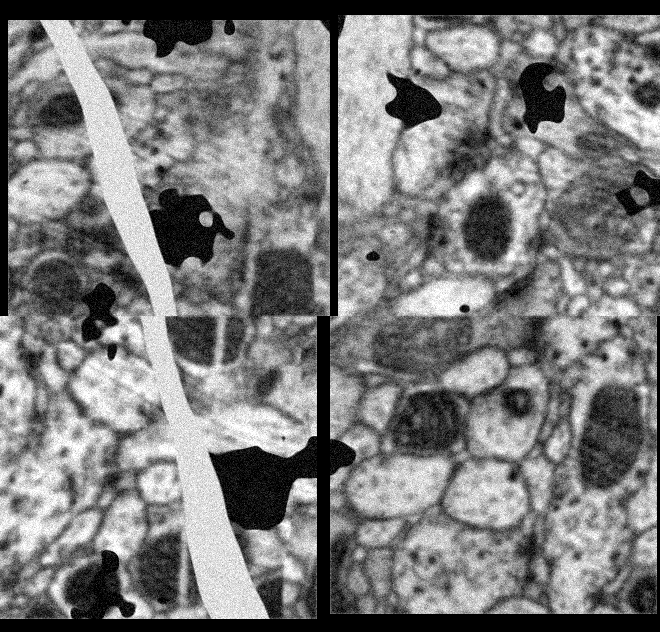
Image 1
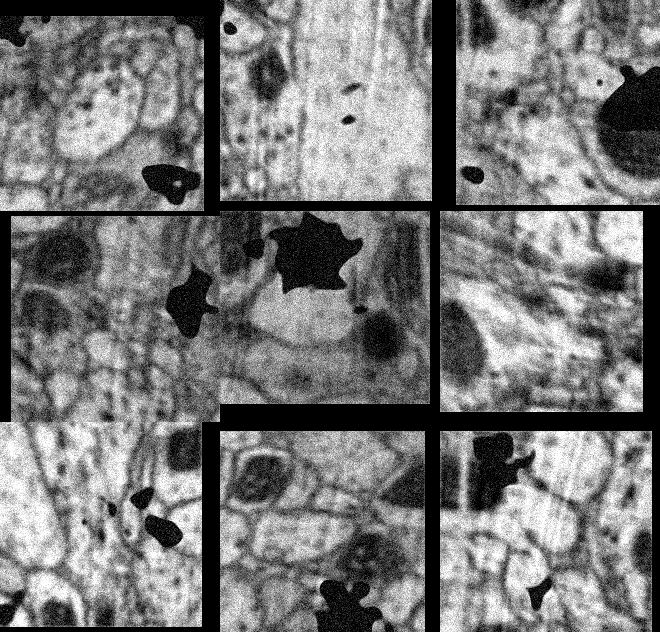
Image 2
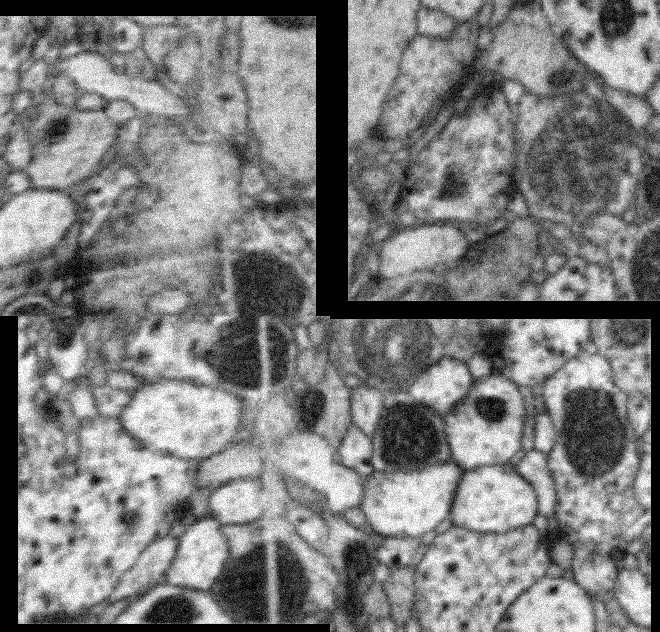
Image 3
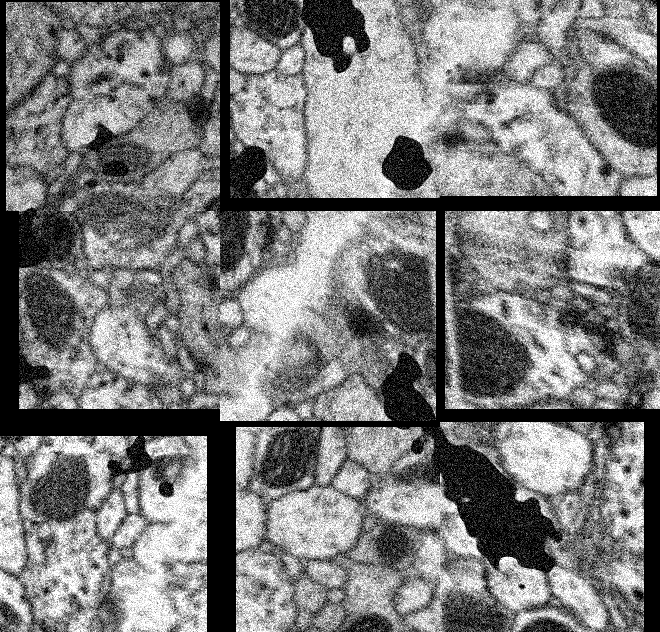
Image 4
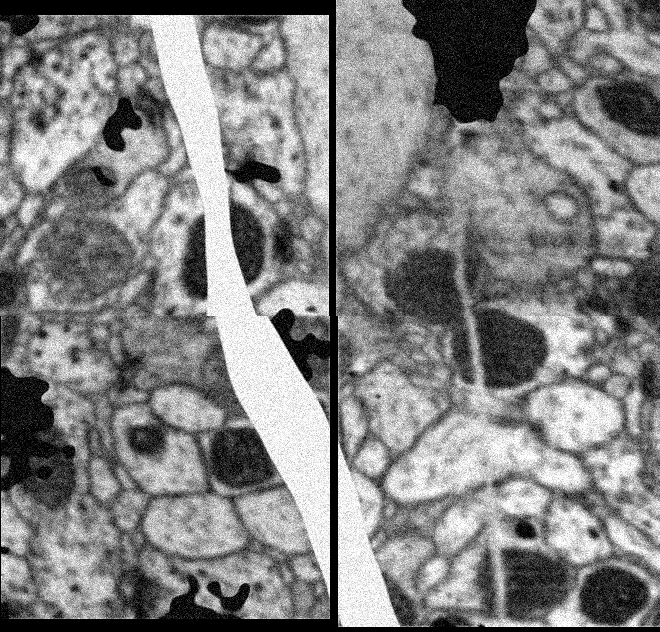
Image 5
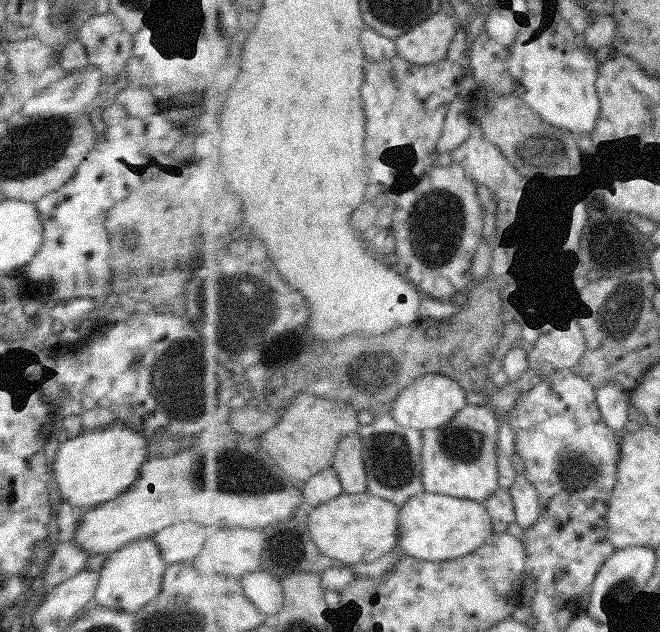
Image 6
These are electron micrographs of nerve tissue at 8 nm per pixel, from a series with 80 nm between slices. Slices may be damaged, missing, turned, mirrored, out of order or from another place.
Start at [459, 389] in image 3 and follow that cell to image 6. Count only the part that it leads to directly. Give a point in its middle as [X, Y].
[430, 401]

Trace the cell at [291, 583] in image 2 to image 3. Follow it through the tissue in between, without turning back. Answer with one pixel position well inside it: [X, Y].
[399, 585]

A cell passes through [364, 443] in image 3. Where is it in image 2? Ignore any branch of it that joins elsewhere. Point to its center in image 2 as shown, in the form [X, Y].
[328, 500]

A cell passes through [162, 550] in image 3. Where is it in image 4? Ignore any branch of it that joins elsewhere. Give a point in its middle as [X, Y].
[579, 594]

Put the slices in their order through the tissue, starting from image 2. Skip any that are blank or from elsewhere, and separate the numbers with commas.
2, 6, 4, 5, 1, 3

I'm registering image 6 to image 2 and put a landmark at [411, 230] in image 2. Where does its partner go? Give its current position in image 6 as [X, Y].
[223, 284]

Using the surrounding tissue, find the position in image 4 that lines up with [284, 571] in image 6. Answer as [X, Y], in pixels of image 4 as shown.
[393, 572]

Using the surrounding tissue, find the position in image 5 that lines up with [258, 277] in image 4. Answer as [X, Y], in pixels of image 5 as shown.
[277, 286]

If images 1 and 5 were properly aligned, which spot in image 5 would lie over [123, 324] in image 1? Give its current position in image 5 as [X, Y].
[564, 356]

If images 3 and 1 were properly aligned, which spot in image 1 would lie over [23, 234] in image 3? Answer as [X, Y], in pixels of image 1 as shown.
[45, 195]

